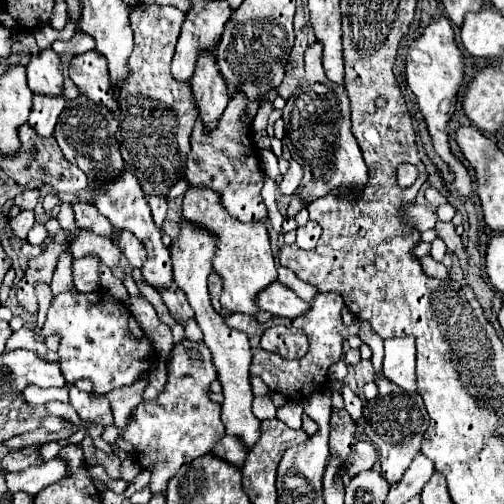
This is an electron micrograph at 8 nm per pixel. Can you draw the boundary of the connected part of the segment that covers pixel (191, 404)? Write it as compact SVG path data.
M184 340L182 344L174 344L170 362L176 362L176 370L172 372L172 364L168 366L168 384L156 400L144 400L130 414L124 430L118 430L116 424L110 424L102 432L104 442L116 442L118 436L124 436L134 444L132 458L140 464L140 468L150 472L148 488L152 496L164 494L170 478L180 470L184 462L190 462L214 448L226 436L226 430L220 420L222 406L208 398L208 392L202 388L210 388L210 382L216 380L216 370L210 360L210 350L204 344L196 344Z

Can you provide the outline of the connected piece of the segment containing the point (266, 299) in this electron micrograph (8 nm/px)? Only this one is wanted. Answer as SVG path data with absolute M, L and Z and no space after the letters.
M280 282L270 284L266 290L258 294L258 306L260 310L272 312L274 316L286 316L286 318L298 318L310 310L310 302L302 302L292 290L286 290Z

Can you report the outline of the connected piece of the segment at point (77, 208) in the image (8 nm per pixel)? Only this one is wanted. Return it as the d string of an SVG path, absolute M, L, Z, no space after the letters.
M74 204L74 214L76 214L76 226L78 228L88 228L96 234L108 236L112 232L112 224L108 218L102 218L102 214L98 214L98 210L94 210L92 204Z

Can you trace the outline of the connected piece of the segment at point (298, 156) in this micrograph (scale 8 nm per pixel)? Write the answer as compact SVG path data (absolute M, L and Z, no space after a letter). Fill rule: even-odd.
M316 40L304 52L306 64L306 84L324 84L332 90L298 90L296 96L290 96L284 106L286 136L284 146L290 150L292 158L298 160L304 168L298 194L304 204L328 194L332 188L360 190L368 180L368 170L362 158L362 150L350 130L350 100L344 86L338 86L326 78L322 68L322 44Z

